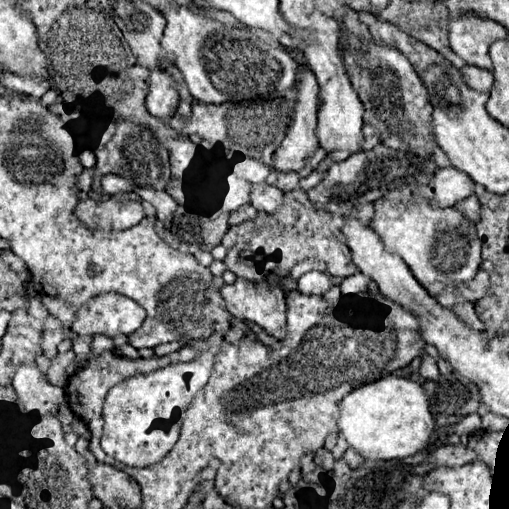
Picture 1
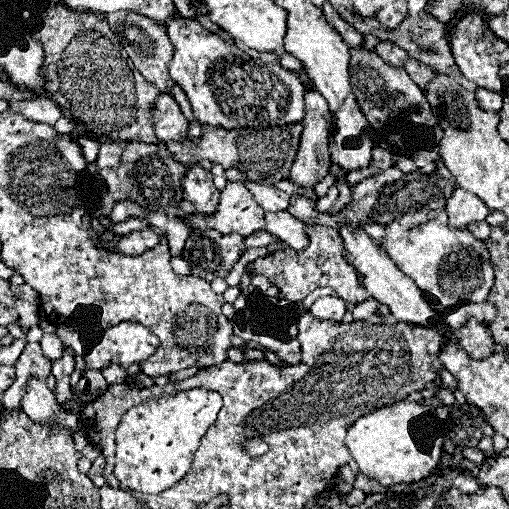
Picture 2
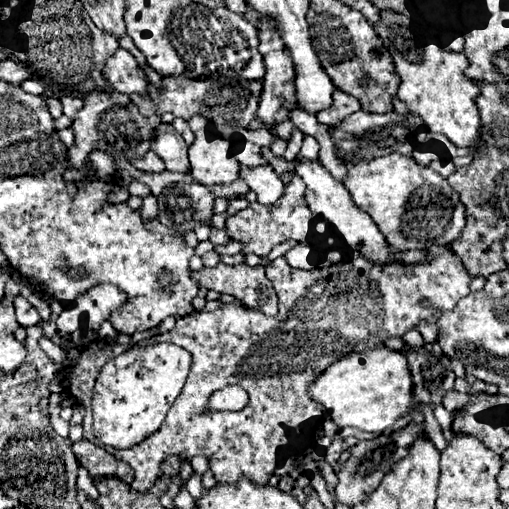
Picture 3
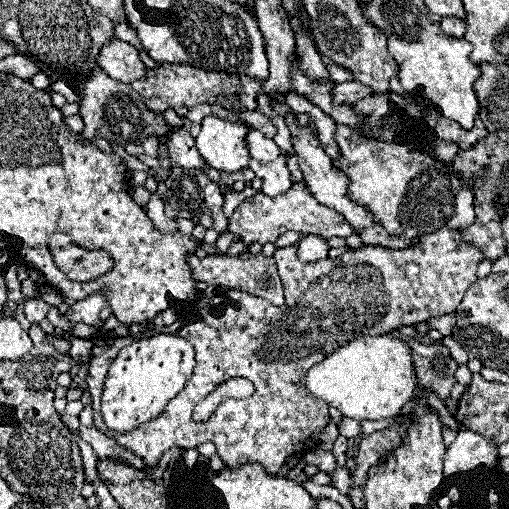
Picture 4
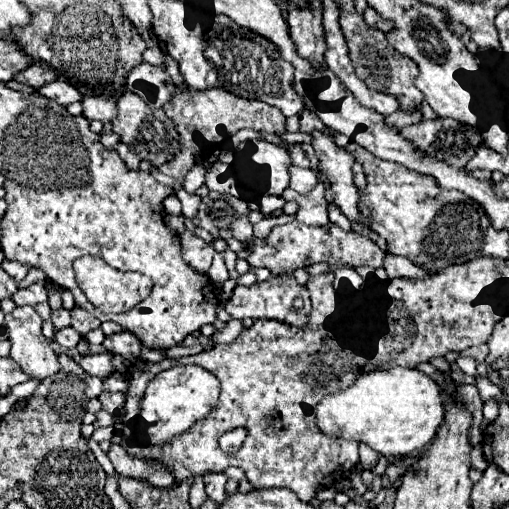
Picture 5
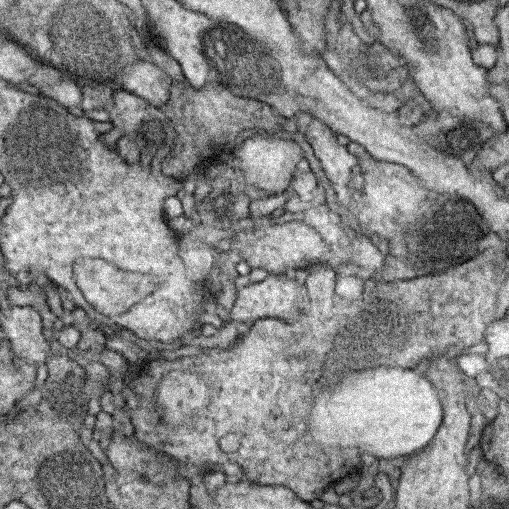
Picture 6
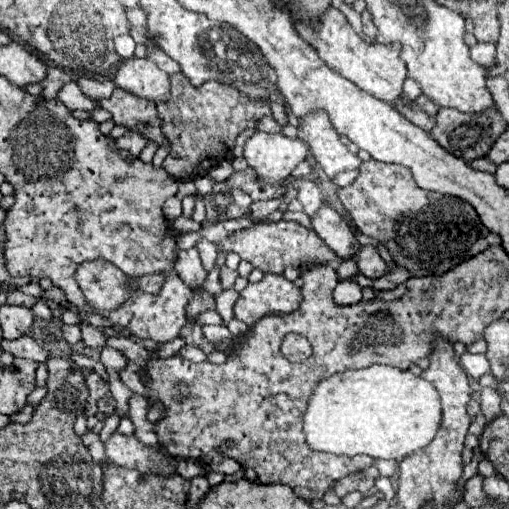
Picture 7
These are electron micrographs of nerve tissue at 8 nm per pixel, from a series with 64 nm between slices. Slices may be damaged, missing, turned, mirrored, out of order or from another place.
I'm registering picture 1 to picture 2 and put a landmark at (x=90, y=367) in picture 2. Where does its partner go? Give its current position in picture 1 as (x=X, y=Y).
(x=78, y=340)

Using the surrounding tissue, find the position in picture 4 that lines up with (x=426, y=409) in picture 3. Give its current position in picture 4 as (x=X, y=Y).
(x=433, y=397)

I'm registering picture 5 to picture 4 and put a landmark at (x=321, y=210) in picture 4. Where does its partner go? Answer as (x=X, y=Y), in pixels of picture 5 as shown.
(x=353, y=239)

